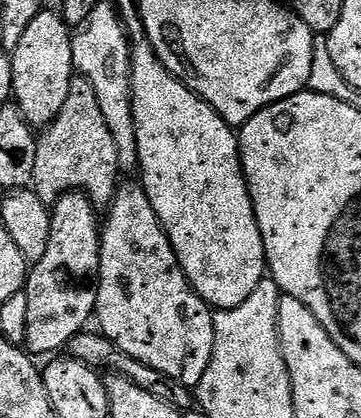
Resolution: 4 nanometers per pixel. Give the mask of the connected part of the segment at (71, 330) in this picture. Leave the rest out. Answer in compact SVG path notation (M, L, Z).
M69 191L51 207L51 236L49 249L45 249L45 257L37 261L30 268L27 276L27 290L29 301L29 321L27 322L27 337L25 347L32 356L54 356L66 348L77 336L82 335L87 323L96 318L95 306L99 292L99 245L101 242L101 219L97 216L97 208L91 198L82 191Z

